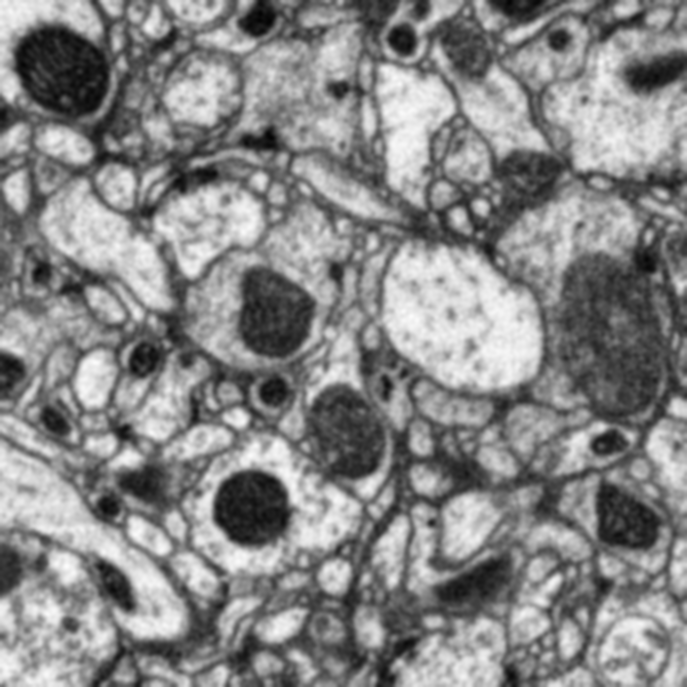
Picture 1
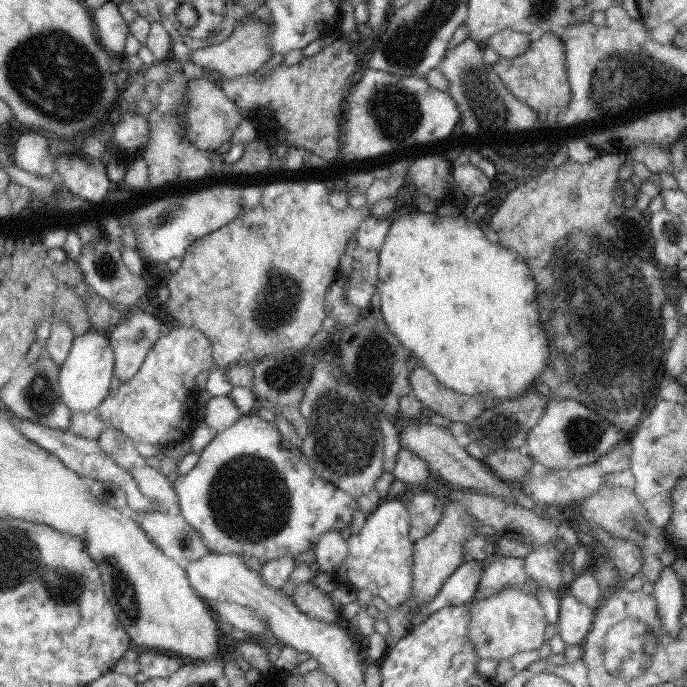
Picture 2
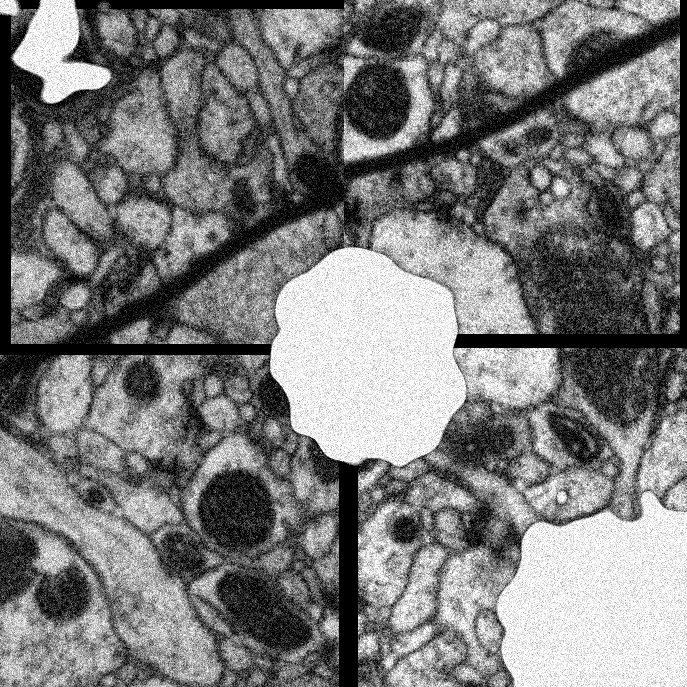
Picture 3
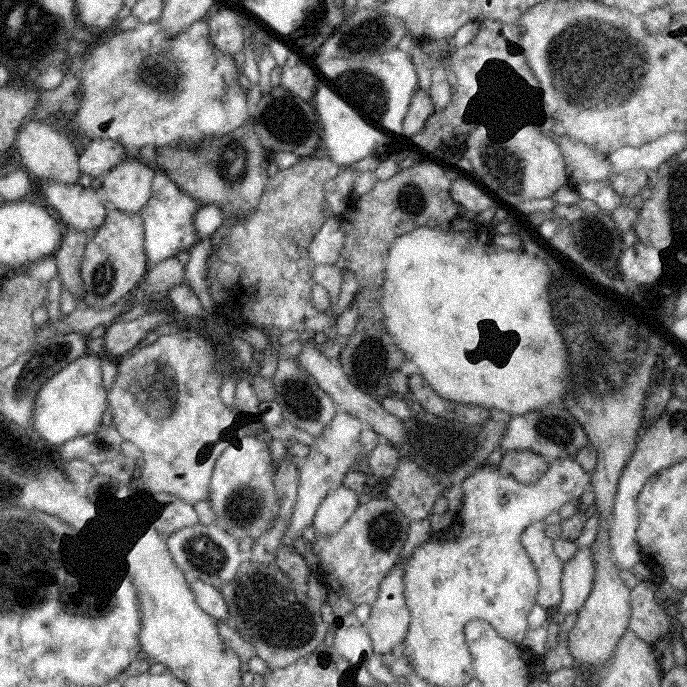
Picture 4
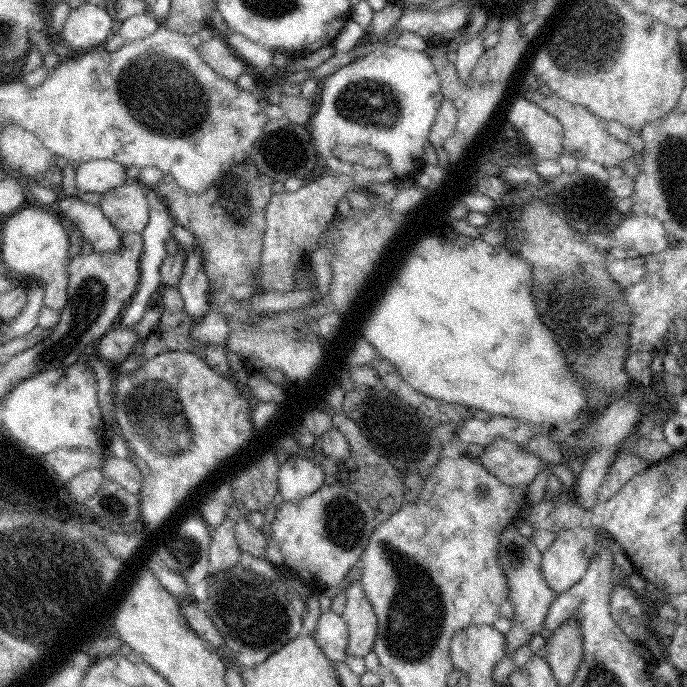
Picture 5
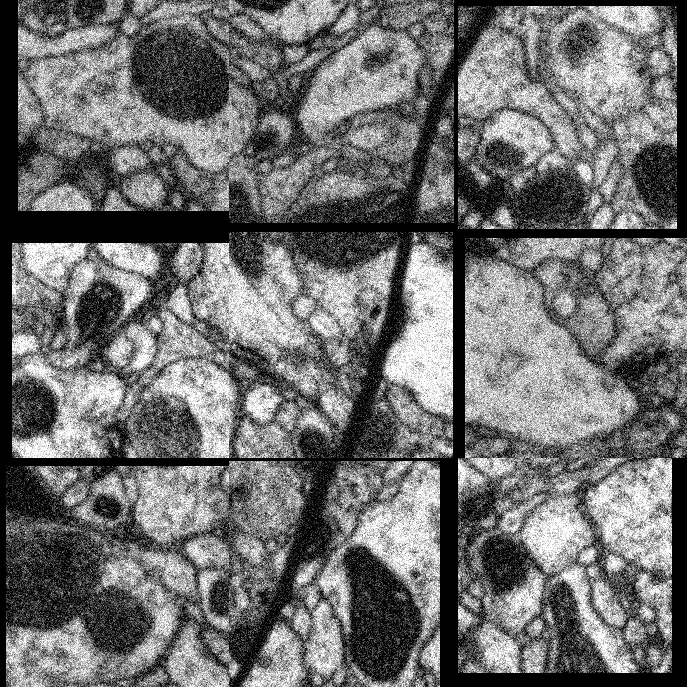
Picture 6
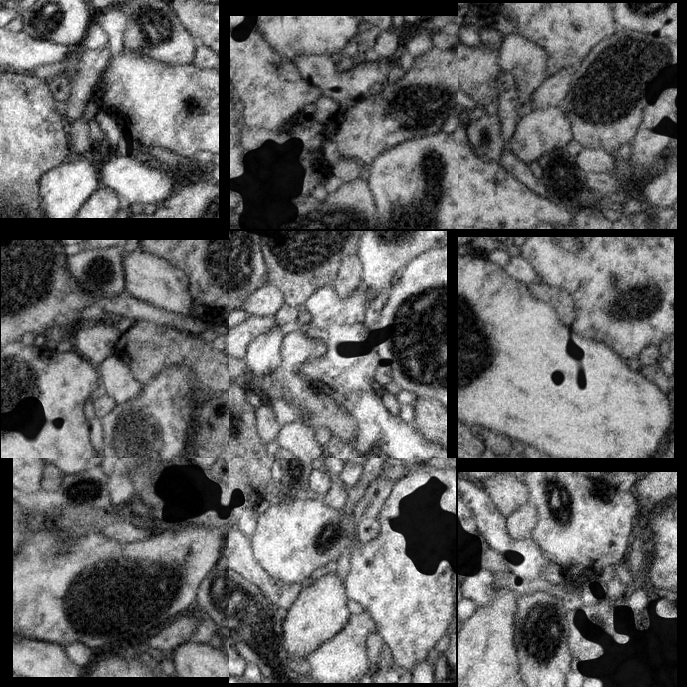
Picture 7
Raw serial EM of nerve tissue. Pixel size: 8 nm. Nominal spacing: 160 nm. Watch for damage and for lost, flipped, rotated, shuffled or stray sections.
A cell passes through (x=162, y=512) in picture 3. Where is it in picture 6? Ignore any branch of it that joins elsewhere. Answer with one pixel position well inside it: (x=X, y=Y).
(x=205, y=551)

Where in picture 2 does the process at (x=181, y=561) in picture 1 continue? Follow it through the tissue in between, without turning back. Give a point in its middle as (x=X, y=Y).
(x=223, y=578)

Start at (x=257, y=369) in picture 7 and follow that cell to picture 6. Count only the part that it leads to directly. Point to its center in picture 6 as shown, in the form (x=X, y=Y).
(x=262, y=404)

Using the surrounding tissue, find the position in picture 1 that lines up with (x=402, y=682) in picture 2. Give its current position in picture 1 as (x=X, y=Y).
(x=403, y=686)

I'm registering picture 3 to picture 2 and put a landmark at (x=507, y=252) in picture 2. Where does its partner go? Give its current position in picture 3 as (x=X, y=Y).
(x=496, y=247)

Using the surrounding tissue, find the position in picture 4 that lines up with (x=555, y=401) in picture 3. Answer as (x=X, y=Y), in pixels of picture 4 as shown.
(x=551, y=395)

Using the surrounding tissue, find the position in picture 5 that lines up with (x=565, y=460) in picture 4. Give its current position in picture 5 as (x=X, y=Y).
(x=549, y=458)

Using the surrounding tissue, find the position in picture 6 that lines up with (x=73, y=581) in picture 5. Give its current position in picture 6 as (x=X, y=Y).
(x=65, y=572)

